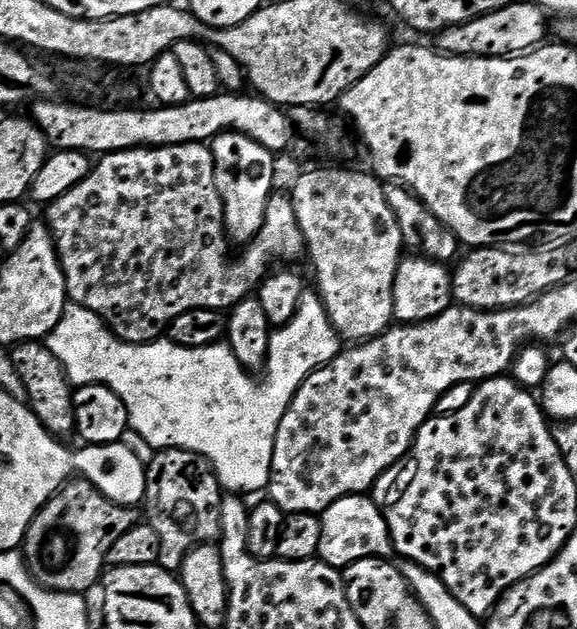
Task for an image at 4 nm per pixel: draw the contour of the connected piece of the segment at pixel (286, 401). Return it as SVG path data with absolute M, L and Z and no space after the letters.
M315 290L304 291L297 306L297 314L293 314L288 324L272 331L267 367L261 378L253 379L252 373L241 362L237 362L233 350L226 343L210 344L204 348L186 348L172 344L166 338L160 338L150 344L130 344L113 334L99 315L72 303L67 306L61 321L45 343L53 358L57 358L57 362L61 362L61 366L67 371L67 378L72 385L109 386L109 390L113 390L113 394L117 394L117 398L125 402L125 410L129 410L131 430L145 438L149 446L156 450L180 448L205 457L219 480L219 487L227 494L266 493L270 489L273 446L277 442L277 426L281 426L285 410L289 410L305 378L333 362L333 358L337 358L341 351L339 331L333 326L323 299Z

